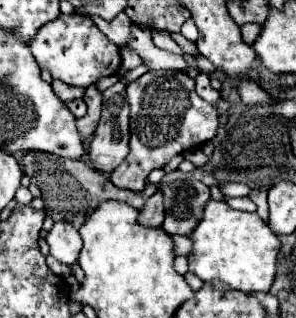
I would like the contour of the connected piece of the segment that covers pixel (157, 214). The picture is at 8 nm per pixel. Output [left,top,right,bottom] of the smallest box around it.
[139,190,165,228]

